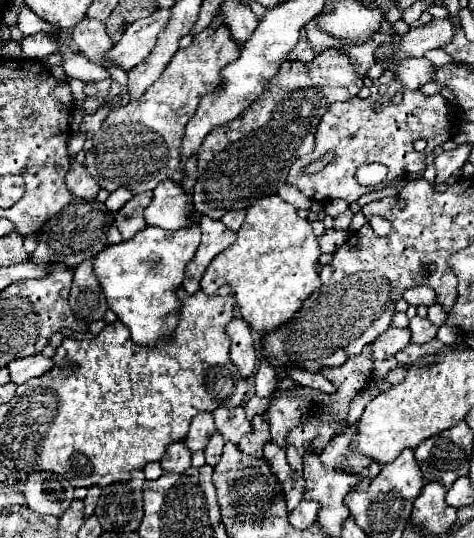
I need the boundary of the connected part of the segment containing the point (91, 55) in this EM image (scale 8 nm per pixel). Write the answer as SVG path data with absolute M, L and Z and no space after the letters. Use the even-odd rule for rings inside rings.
M82 19L72 31L72 39L78 45L78 49L82 51L82 55L86 55L90 61L102 63L104 67L112 65L102 59L102 53L112 47L112 39L108 37L106 25L102 21Z

